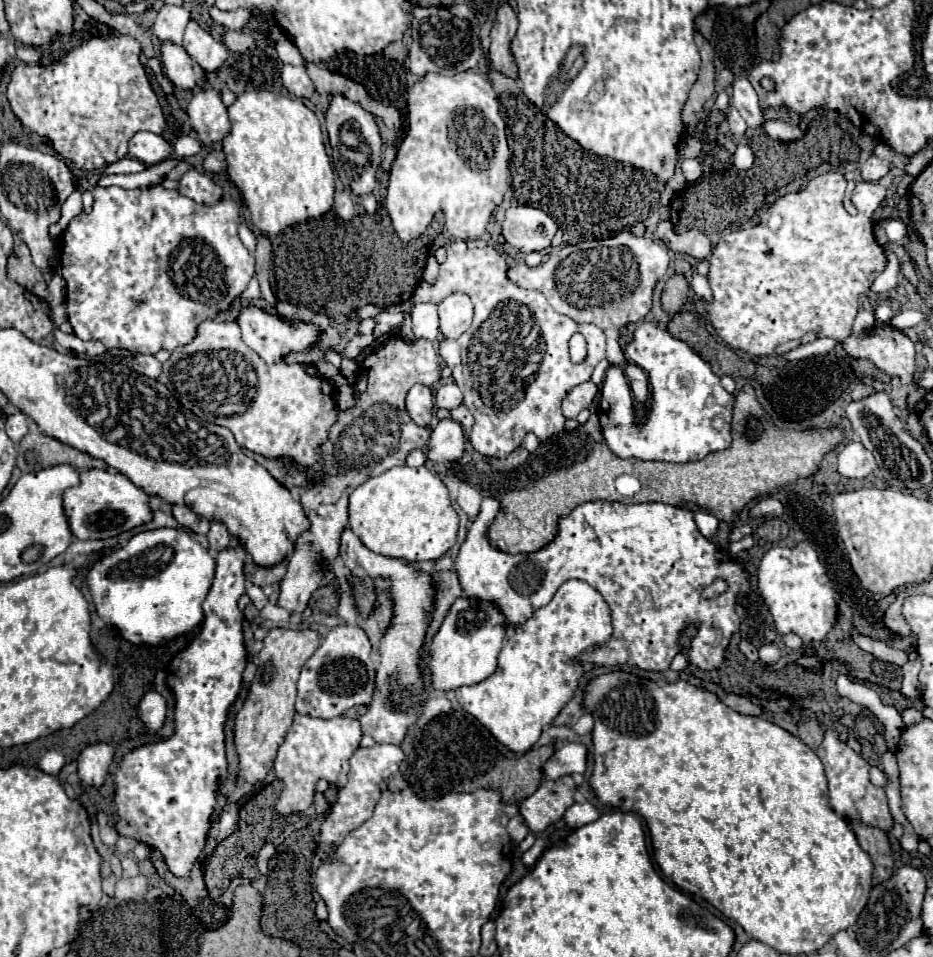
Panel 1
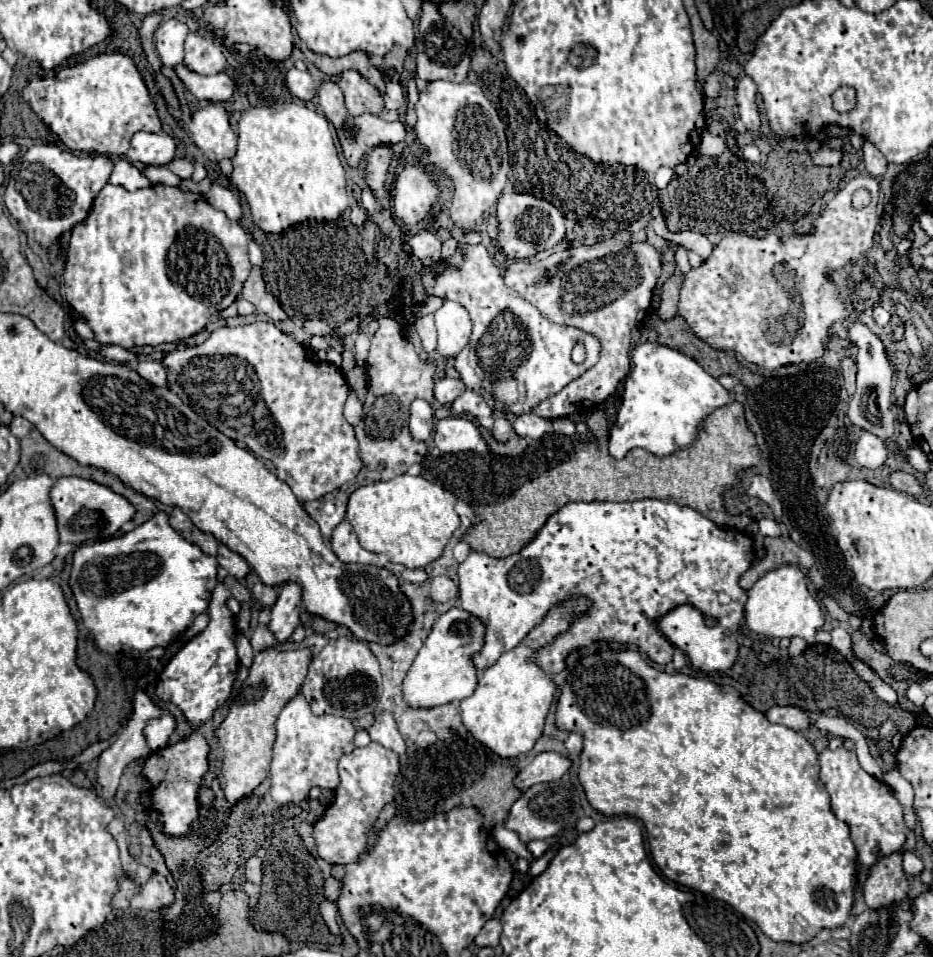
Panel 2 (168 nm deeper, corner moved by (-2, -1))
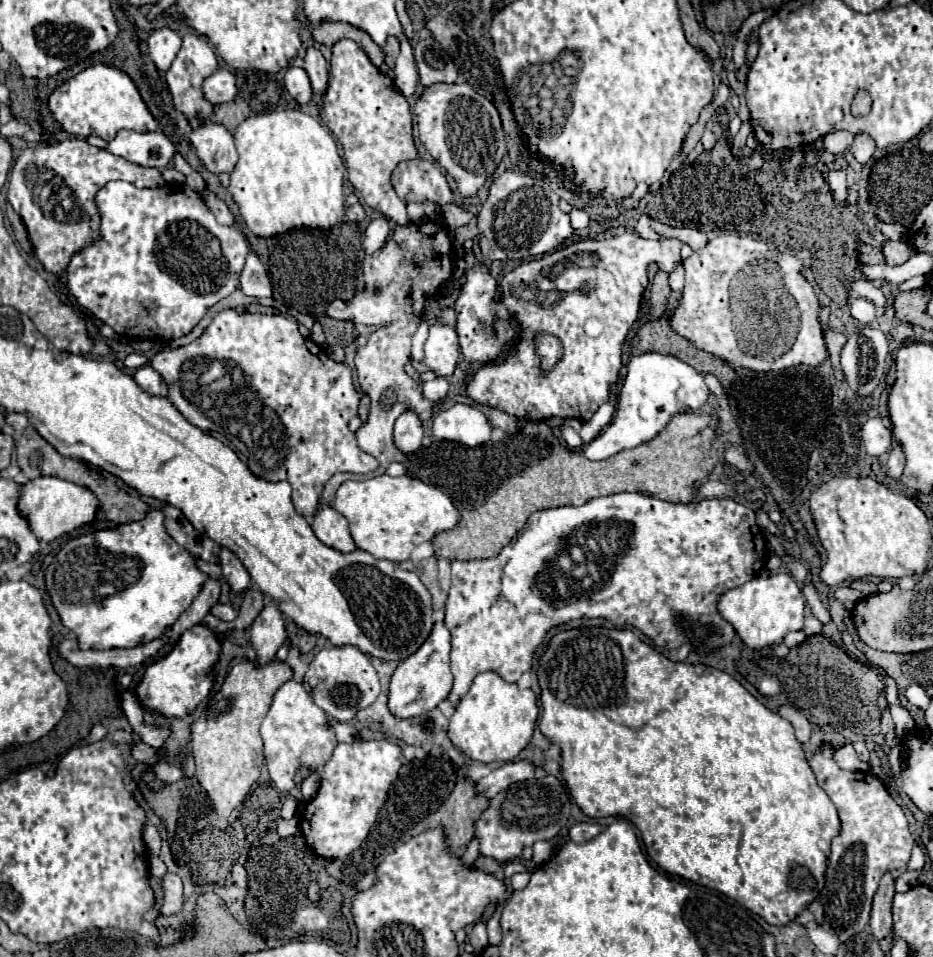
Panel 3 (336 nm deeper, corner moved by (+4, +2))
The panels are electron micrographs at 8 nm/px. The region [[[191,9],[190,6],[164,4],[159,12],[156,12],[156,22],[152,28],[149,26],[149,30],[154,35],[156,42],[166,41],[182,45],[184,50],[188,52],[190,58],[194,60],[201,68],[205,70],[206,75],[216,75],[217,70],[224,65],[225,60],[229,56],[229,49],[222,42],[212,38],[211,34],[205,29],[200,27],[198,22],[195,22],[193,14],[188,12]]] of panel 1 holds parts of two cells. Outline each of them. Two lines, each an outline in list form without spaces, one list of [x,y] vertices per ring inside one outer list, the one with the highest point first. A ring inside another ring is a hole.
[[[164,4],[159,12],[156,12],[156,22],[149,30],[154,35],[156,42],[166,41],[182,45],[184,31],[193,14],[188,12],[190,6]]]
[[[194,17],[186,26],[182,46],[190,58],[205,70],[206,75],[210,75],[210,72],[216,75],[229,56],[227,46],[212,38],[209,32],[195,22]]]

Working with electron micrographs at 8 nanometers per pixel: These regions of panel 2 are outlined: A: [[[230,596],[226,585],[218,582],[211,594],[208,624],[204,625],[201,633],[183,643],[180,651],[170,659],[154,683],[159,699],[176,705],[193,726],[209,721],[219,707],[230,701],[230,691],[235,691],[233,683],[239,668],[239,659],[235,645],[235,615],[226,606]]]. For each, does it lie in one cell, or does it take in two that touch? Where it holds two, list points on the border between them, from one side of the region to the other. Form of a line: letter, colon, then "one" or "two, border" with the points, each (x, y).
A: one

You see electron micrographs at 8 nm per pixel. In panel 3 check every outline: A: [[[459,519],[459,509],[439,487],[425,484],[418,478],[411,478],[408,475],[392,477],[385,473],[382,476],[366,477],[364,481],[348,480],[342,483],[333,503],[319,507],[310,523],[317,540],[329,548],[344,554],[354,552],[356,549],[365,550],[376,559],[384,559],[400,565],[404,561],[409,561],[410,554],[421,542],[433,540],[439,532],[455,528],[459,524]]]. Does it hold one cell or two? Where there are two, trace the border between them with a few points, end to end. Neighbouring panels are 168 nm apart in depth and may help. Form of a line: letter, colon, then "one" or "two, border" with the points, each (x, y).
A: two, border (332, 504), (348, 522), (351, 538), (357, 548)

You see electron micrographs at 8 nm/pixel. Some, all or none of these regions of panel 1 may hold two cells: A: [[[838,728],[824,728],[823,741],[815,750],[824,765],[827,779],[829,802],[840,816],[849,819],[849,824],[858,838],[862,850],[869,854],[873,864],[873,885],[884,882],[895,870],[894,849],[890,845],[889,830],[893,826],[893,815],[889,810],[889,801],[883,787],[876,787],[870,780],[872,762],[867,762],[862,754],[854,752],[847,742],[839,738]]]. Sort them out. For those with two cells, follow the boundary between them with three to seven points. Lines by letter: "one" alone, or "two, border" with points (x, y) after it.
A: two, border (849, 819), (859, 819), (867, 825), (873, 825), (887, 832)

